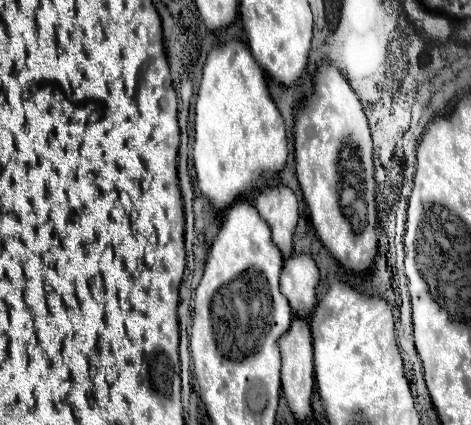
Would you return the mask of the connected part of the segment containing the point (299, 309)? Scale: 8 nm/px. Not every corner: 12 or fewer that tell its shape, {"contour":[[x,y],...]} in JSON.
{"contour":[[308,254],[284,260],[280,290],[310,316],[320,274]]}

